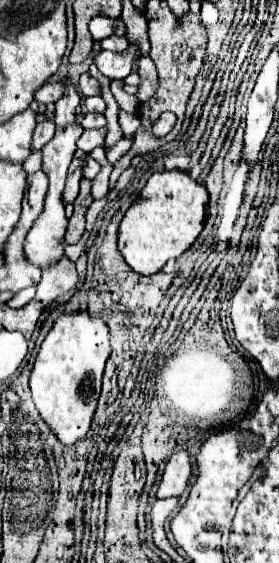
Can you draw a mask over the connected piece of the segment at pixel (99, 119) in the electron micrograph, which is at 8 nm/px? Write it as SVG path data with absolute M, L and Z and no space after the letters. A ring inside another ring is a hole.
M85 113L83 115L83 121L81 121L81 125L83 125L83 129L93 129L93 127L105 127L105 117L101 115L101 113Z

